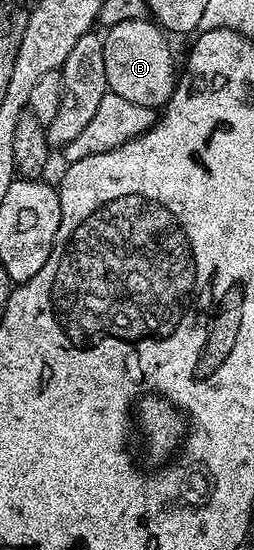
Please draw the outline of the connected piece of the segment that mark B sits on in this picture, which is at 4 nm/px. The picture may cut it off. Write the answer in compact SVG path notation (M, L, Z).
M151 19L126 20L109 27L103 35L104 72L107 89L140 107L153 110L165 107L176 85L176 66L167 35Z

